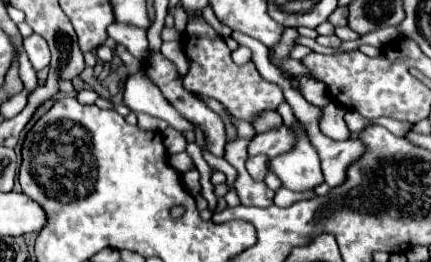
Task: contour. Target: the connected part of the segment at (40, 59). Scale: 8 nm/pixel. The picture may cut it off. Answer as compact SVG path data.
M29 35L23 39L23 45L27 49L27 55L29 55L29 61L33 65L35 71L41 71L43 67L49 65L51 61L51 53L49 53L49 47L47 47L47 41L41 37L41 35Z

